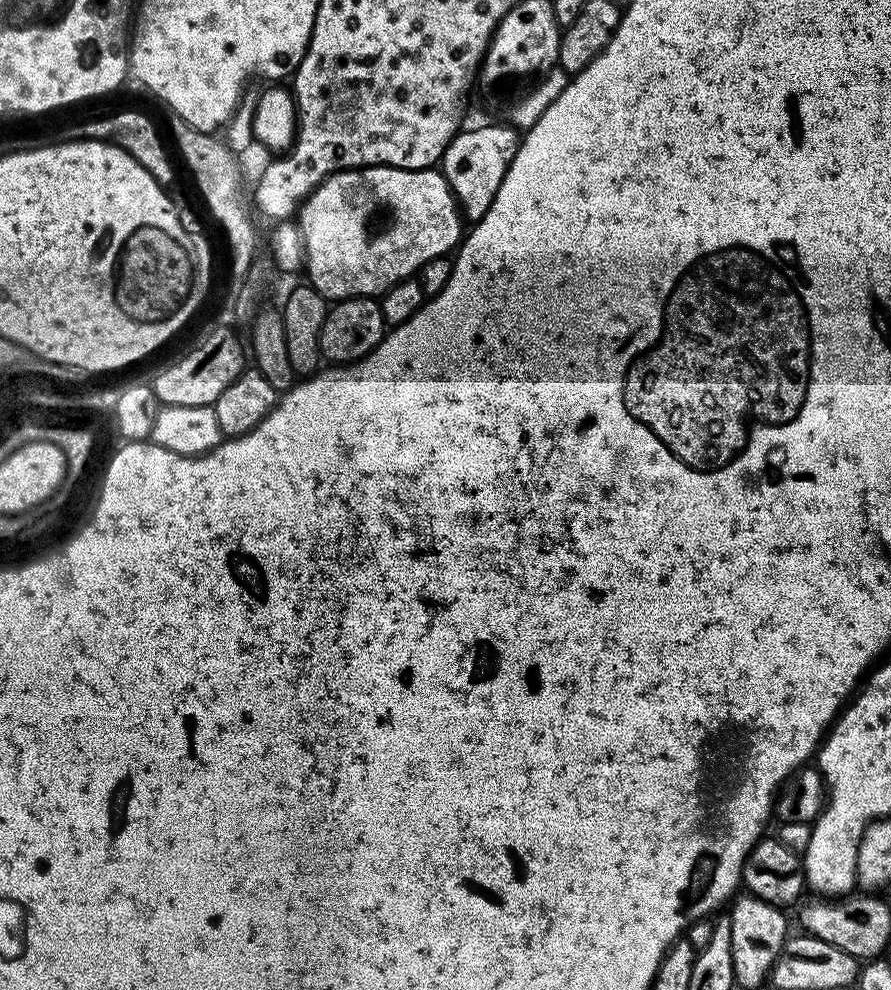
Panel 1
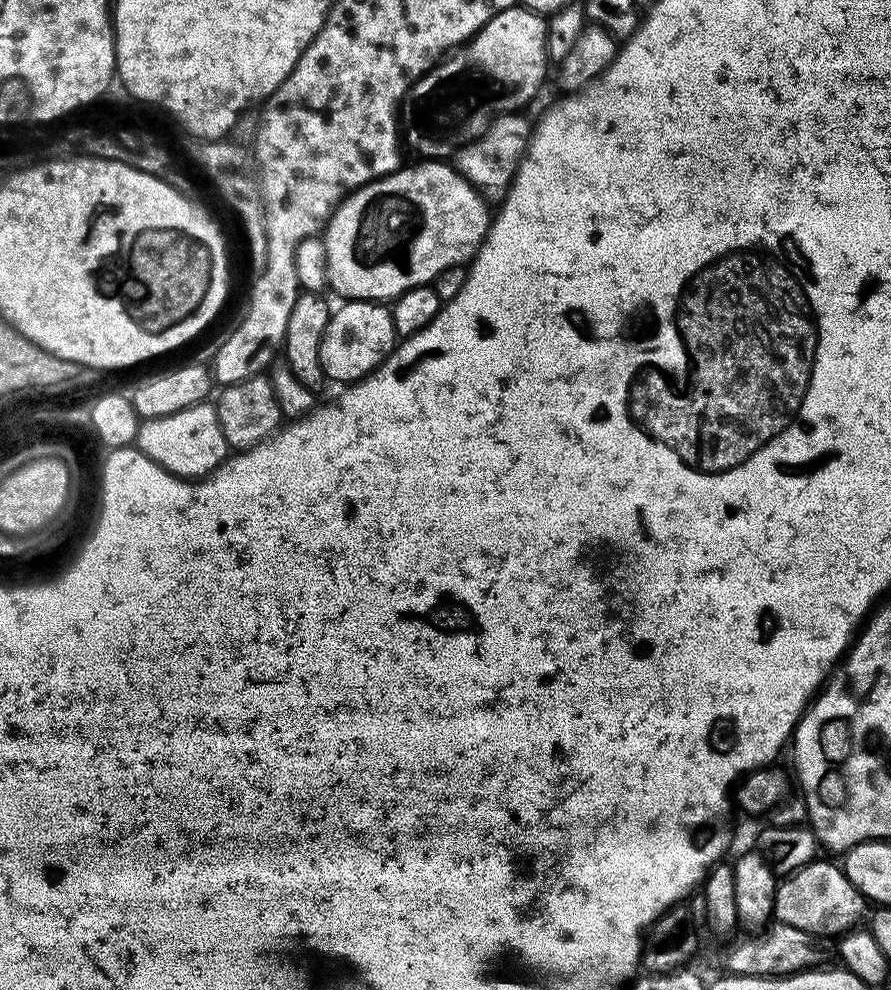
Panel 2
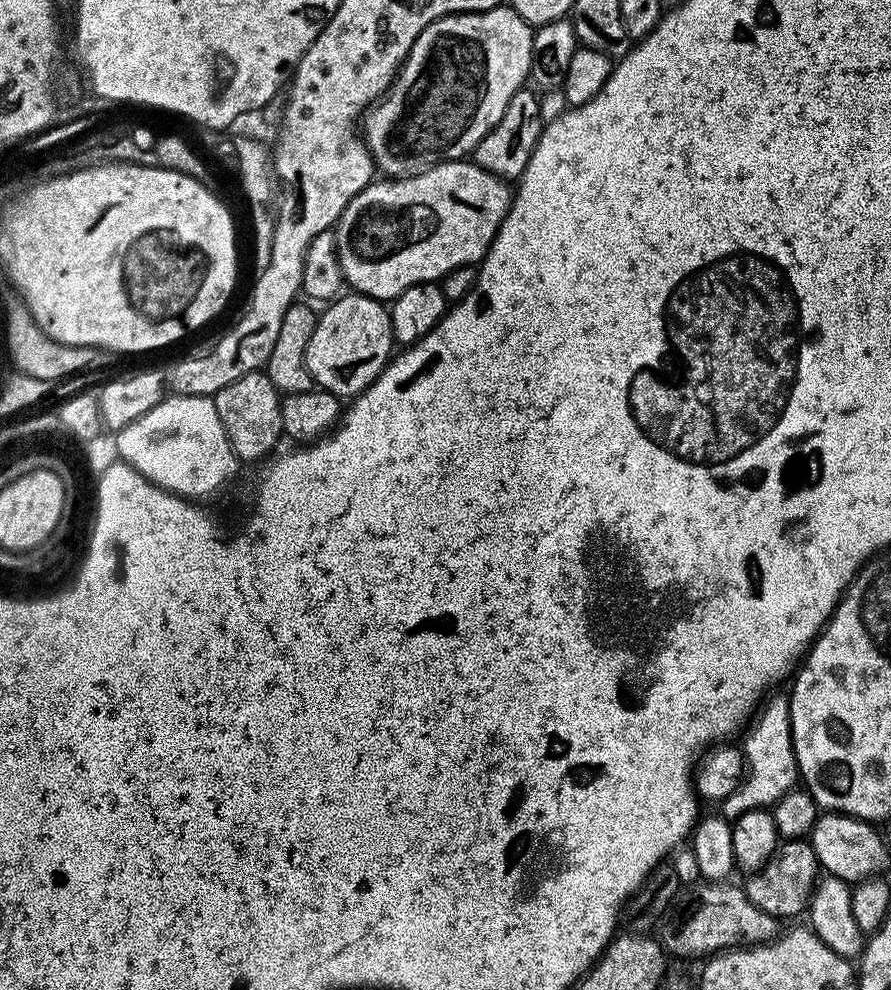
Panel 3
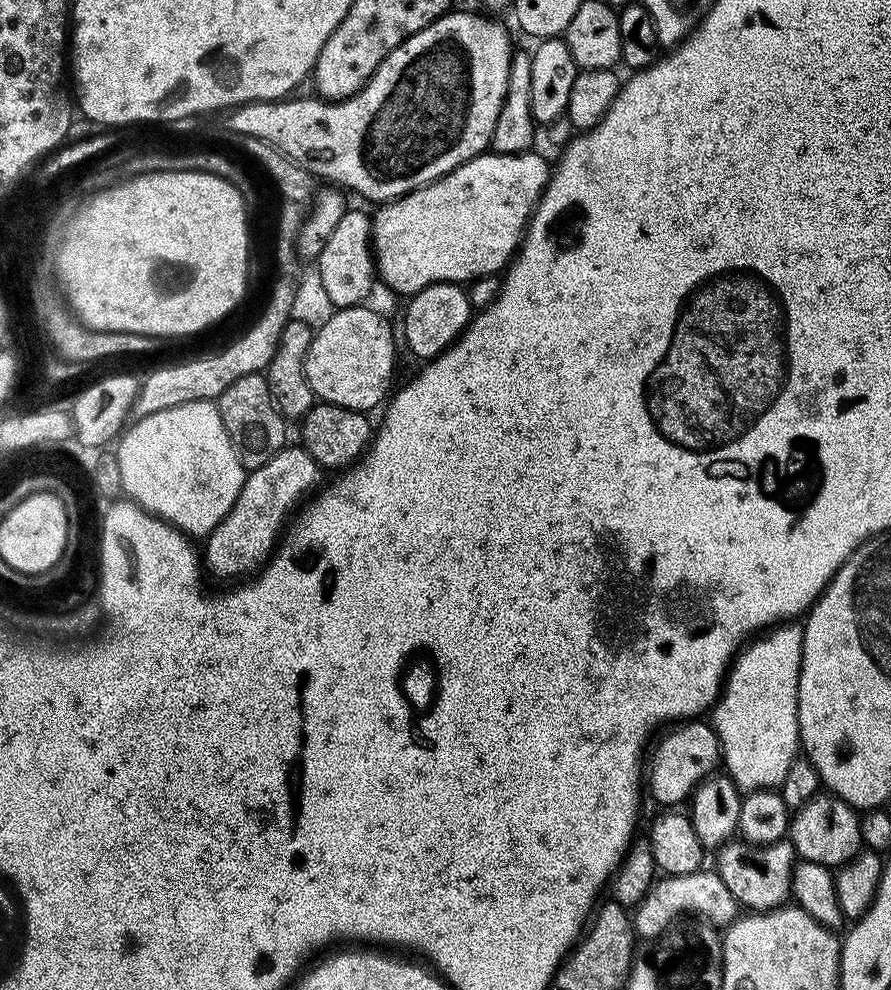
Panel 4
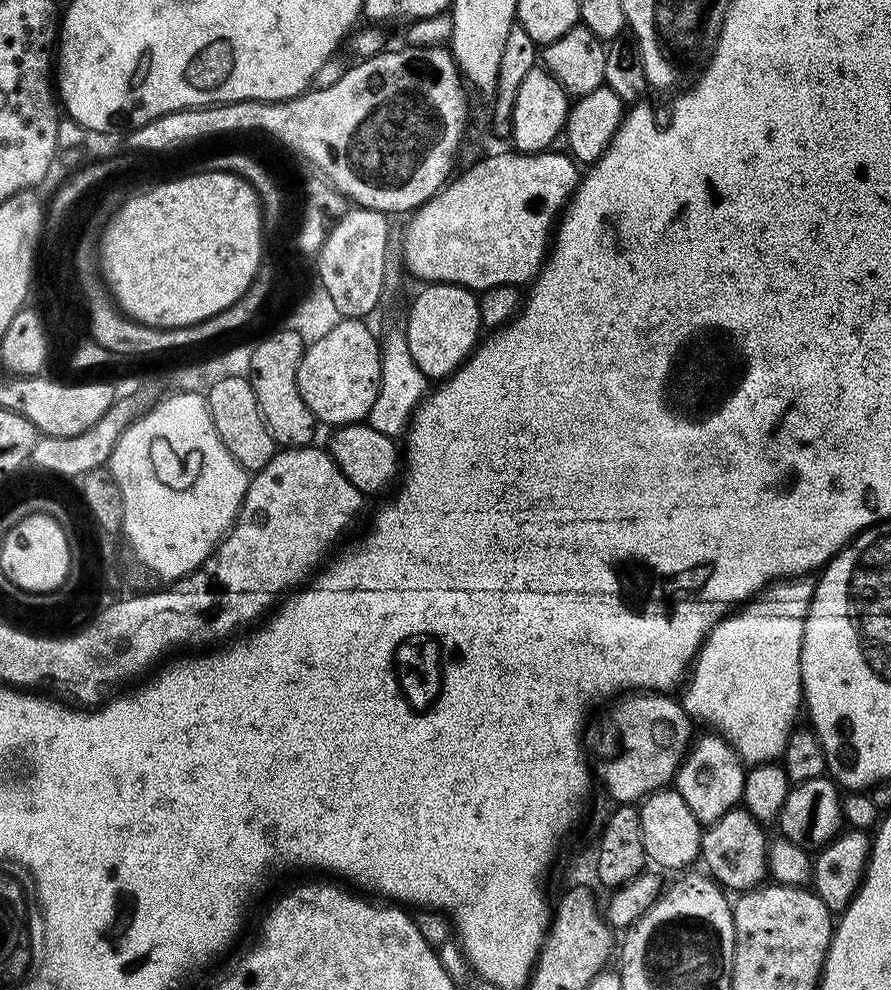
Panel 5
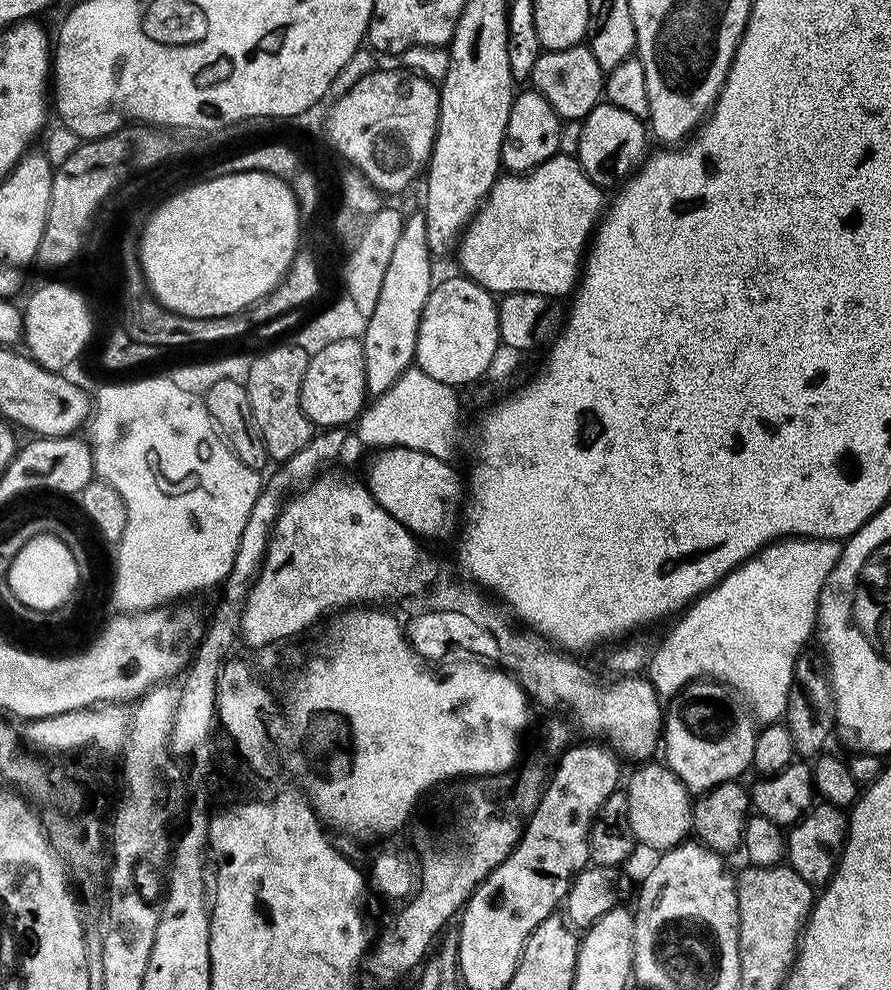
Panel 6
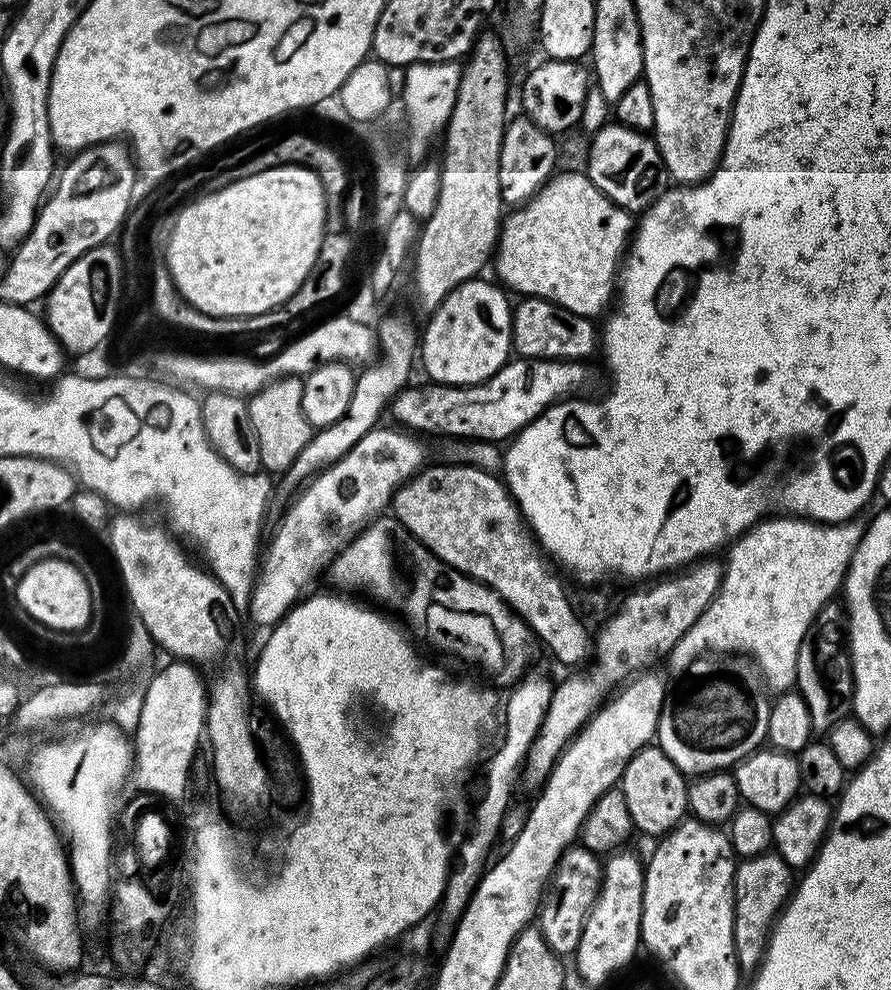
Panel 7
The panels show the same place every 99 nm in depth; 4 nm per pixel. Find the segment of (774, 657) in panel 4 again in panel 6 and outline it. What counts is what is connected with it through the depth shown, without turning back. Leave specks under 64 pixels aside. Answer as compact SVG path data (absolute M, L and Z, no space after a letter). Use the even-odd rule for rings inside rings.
M785 538L769 544L745 564L735 568L675 621L677 624L672 636L665 640L657 652L655 650L651 653L646 667L646 679L657 695L660 698L671 698L683 692L689 684L701 678L711 678L741 693L757 721L783 721L796 675L797 660L805 651L803 648L808 635L811 632L813 635L817 627L820 595L828 575L838 562L840 549L841 545L834 540Z

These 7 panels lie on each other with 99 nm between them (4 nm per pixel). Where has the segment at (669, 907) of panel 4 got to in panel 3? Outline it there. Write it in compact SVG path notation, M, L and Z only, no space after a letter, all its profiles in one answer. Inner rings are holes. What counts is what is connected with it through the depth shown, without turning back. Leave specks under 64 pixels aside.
M705 883L705 888L696 896L696 905L693 906L692 913L685 920L676 920L661 930L658 940L668 954L673 957L707 957L721 950L755 946L777 935L777 917L758 910L758 906L754 906L754 902L750 902L750 898L744 893L743 887L739 883L732 883Z

